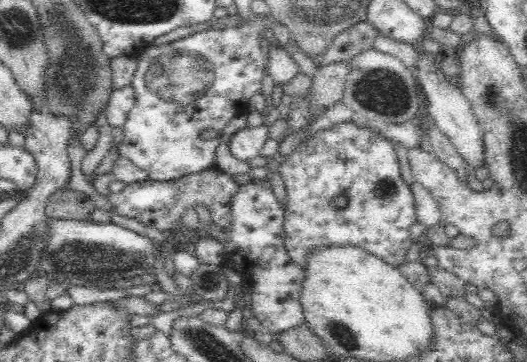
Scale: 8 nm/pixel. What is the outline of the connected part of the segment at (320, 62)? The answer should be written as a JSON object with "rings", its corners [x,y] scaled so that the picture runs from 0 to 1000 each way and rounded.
{"rings":[[[693,58],[693,64],[677,64],[677,69],[670,69],[670,75],[662,75],[658,86],[649,86],[643,97],[639,97],[638,108],[632,108],[632,113],[626,113],[624,124],[617,133],[617,141],[609,146],[609,152],[602,149],[581,149],[581,152],[590,152],[590,169],[598,177],[598,182],[603,185],[613,185],[620,182],[632,174],[657,174],[660,166],[670,163],[674,152],[679,152],[681,144],[693,141],[693,135],[706,133],[710,124],[710,110],[713,102],[721,94],[721,86],[715,86],[708,69],[704,69],[700,61]]]}

